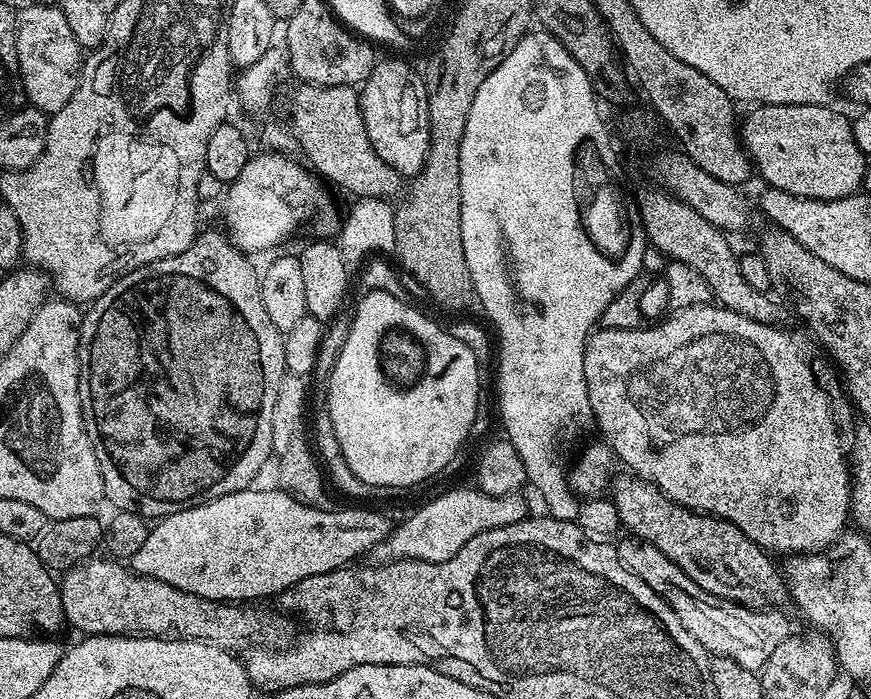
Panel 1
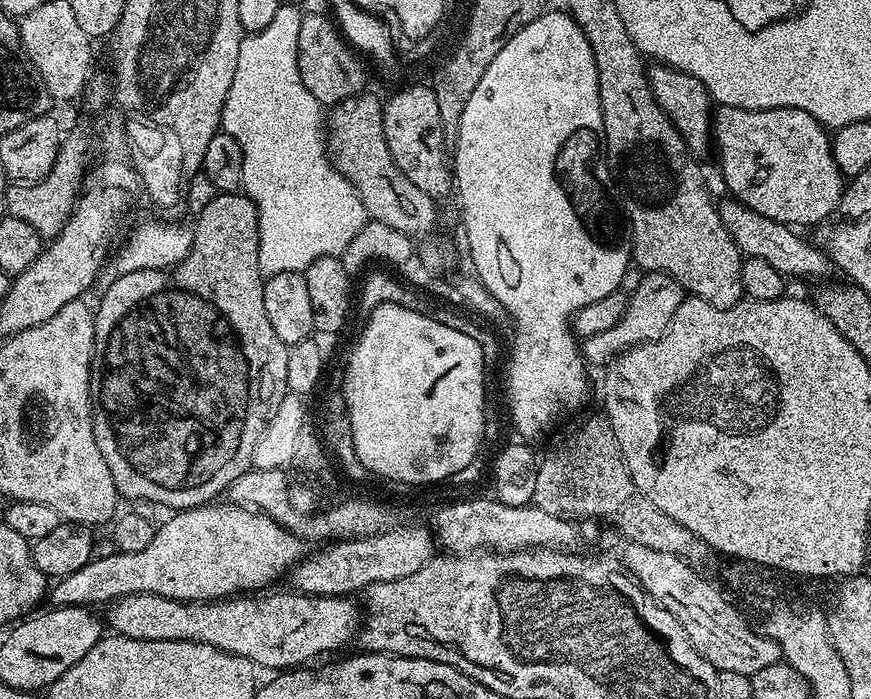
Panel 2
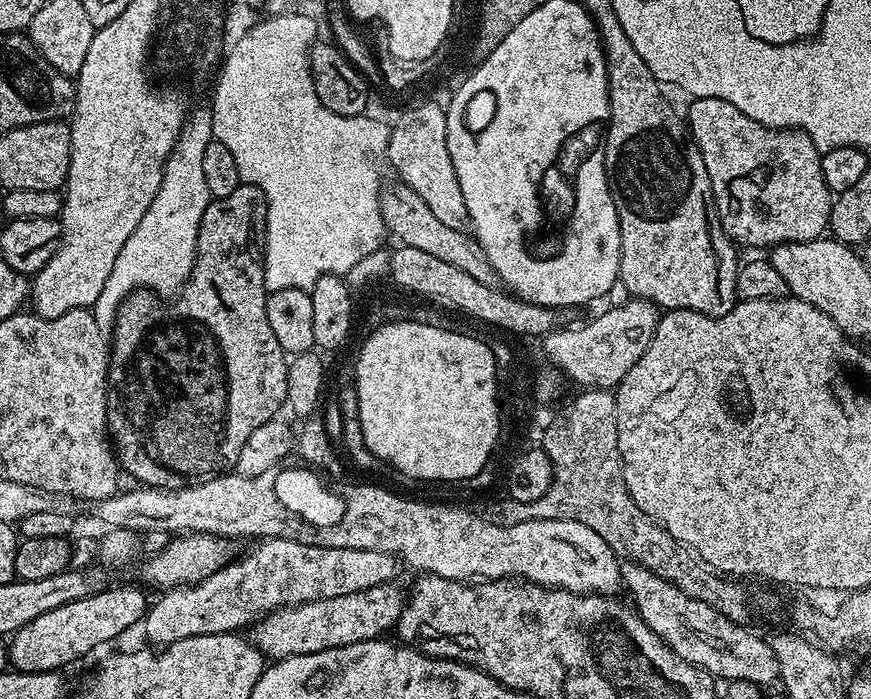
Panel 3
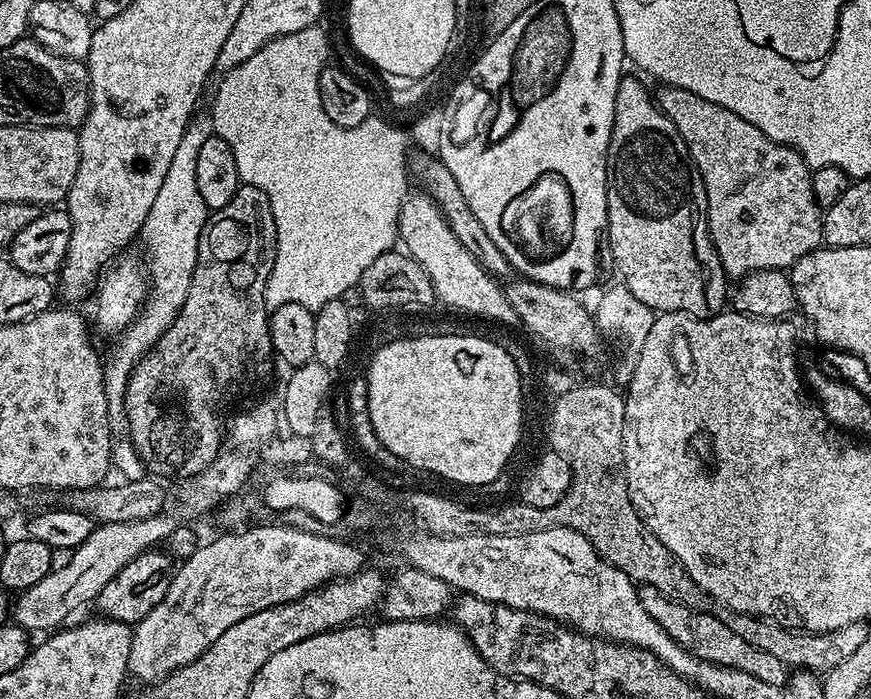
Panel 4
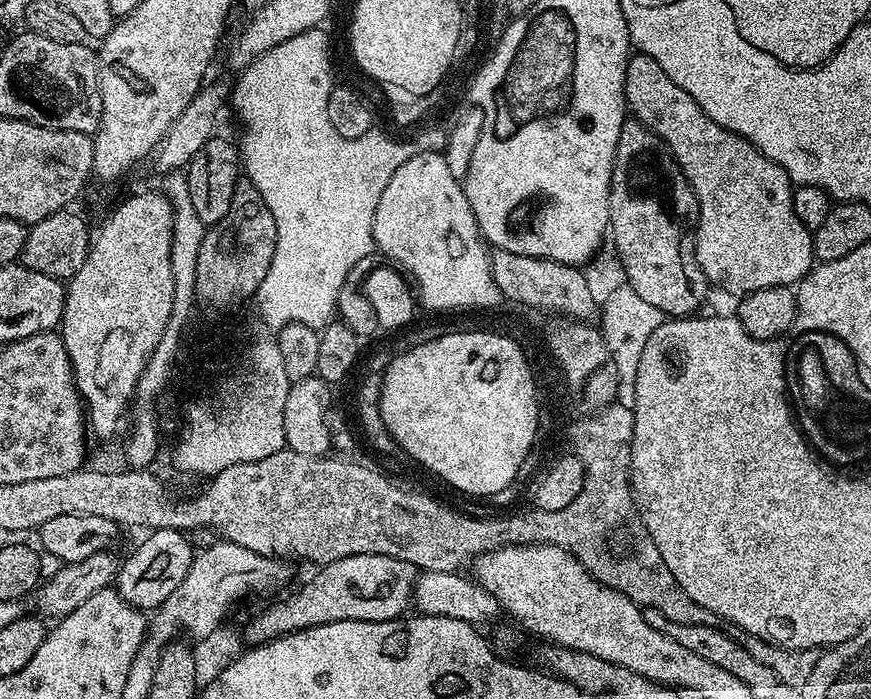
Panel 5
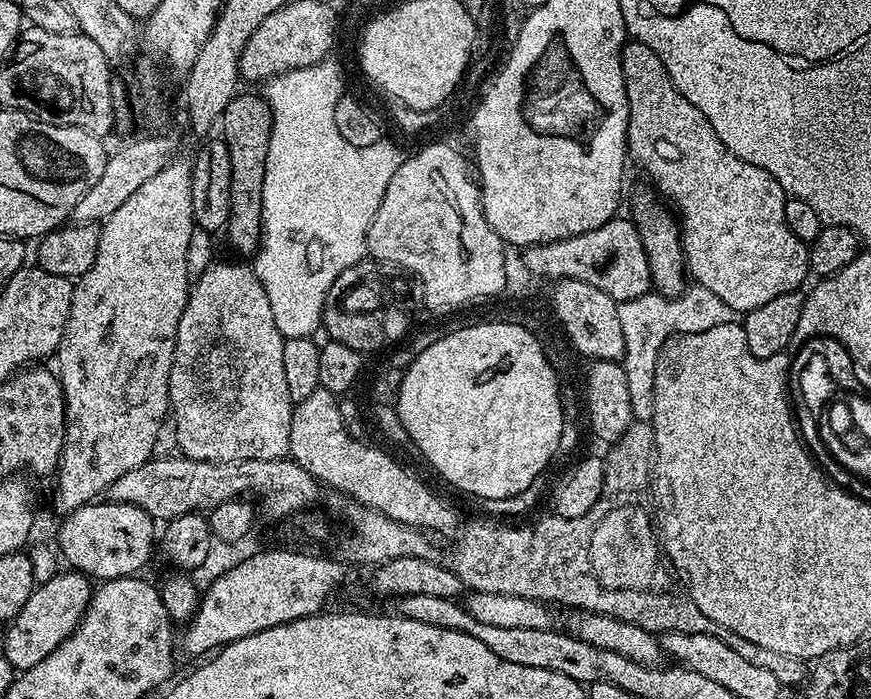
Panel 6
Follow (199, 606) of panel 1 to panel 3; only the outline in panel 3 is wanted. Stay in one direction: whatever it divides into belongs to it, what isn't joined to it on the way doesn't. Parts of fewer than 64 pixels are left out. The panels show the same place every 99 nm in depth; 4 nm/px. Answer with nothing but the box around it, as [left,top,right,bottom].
[254,583,406,661]

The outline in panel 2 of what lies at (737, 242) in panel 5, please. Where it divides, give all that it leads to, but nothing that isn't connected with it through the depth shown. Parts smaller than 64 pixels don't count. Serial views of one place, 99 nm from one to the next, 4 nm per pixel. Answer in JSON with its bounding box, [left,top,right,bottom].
[712,106,846,226]

